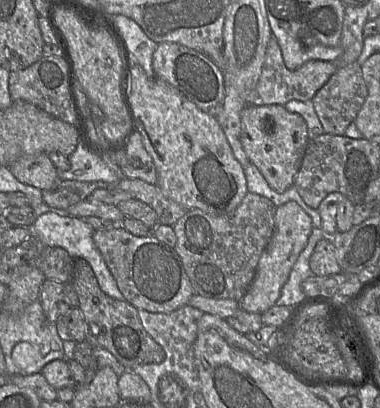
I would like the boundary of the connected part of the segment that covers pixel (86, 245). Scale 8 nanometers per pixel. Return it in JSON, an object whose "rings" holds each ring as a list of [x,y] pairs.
{"rings":[[[52,210],[38,216],[31,229],[43,246],[61,247],[74,259],[85,259],[92,267],[101,290],[116,300],[125,300],[101,252],[94,243],[93,234],[95,230],[85,219],[70,216],[66,212],[62,212],[62,210]]]}

